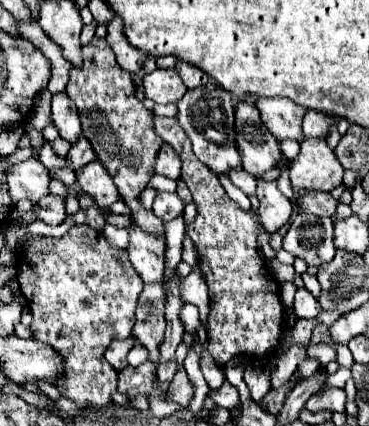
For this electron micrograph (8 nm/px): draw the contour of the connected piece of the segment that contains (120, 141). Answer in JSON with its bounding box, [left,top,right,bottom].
[67,38,165,238]

